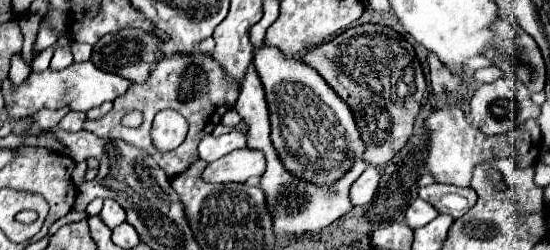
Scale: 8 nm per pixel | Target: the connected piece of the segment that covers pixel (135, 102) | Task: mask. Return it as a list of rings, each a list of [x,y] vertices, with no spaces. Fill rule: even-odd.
[[[200,51],[190,53],[190,55],[178,55],[178,53],[176,55],[166,55],[162,61],[158,61],[156,69],[152,71],[152,75],[146,83],[132,85],[126,95],[122,95],[114,101],[114,107],[106,117],[102,117],[98,121],[86,121],[84,129],[92,131],[100,137],[128,141],[130,145],[136,145],[138,149],[144,149],[166,171],[166,175],[174,177],[176,173],[182,173],[184,169],[188,169],[190,163],[194,163],[198,159],[196,147],[198,147],[198,143],[204,135],[214,131],[216,111],[218,111],[218,121],[220,121],[222,115],[228,109],[234,107],[234,101],[238,97],[236,93],[238,93],[238,87],[232,85],[232,81],[228,81],[224,77],[224,71],[220,69],[220,65],[210,55],[202,55]],[[162,109],[176,109],[190,125],[186,141],[180,147],[176,147],[174,151],[168,151],[168,153],[156,151],[152,147],[152,139],[150,139],[152,119]],[[130,111],[140,111],[142,117],[144,117],[142,125],[136,127],[136,129],[130,129],[130,127],[122,125],[122,117]]]

